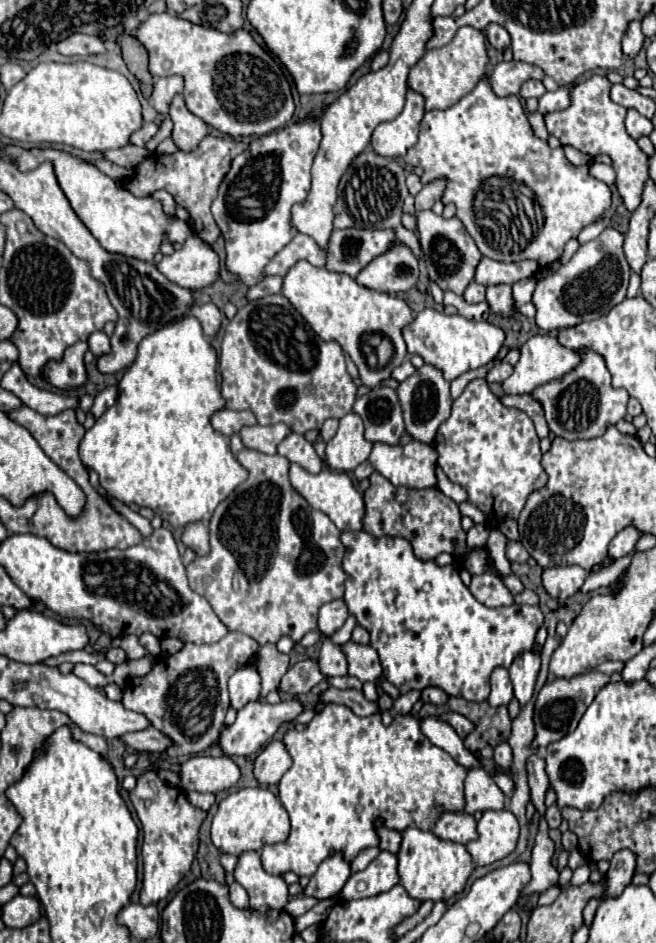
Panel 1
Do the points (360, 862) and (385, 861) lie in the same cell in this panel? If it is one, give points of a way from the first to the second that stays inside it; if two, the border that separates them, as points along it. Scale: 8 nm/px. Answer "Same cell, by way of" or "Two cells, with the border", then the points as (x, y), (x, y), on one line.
Two cells, with the border (353, 873), (367, 868), (368, 864), (381, 851)

